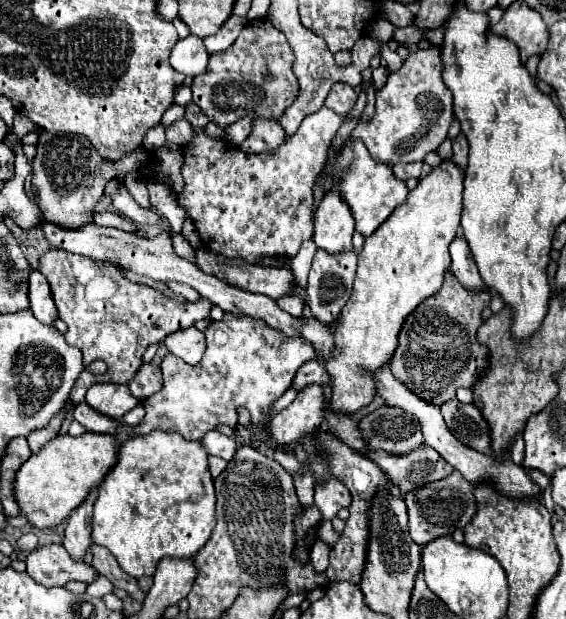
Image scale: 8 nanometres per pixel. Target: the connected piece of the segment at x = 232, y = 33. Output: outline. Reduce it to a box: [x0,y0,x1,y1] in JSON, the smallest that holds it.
[204,16,248,54]

